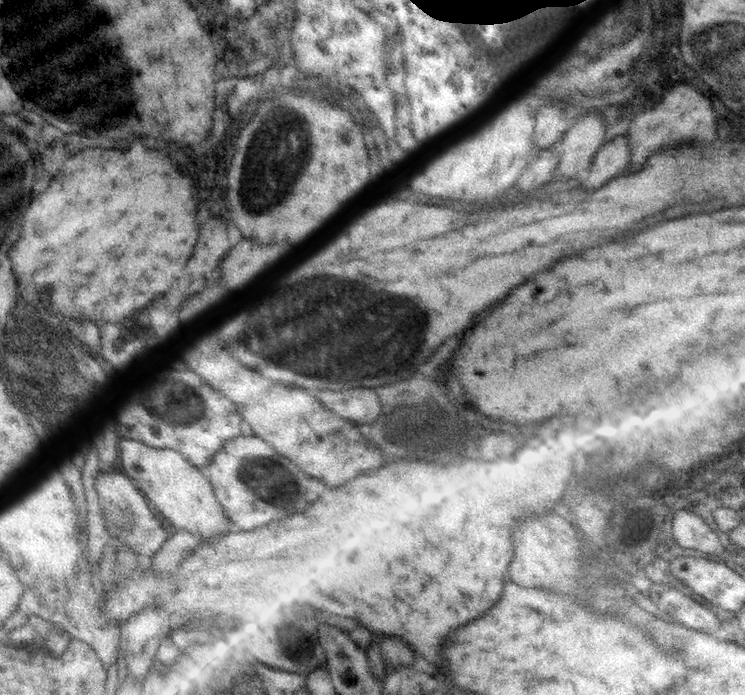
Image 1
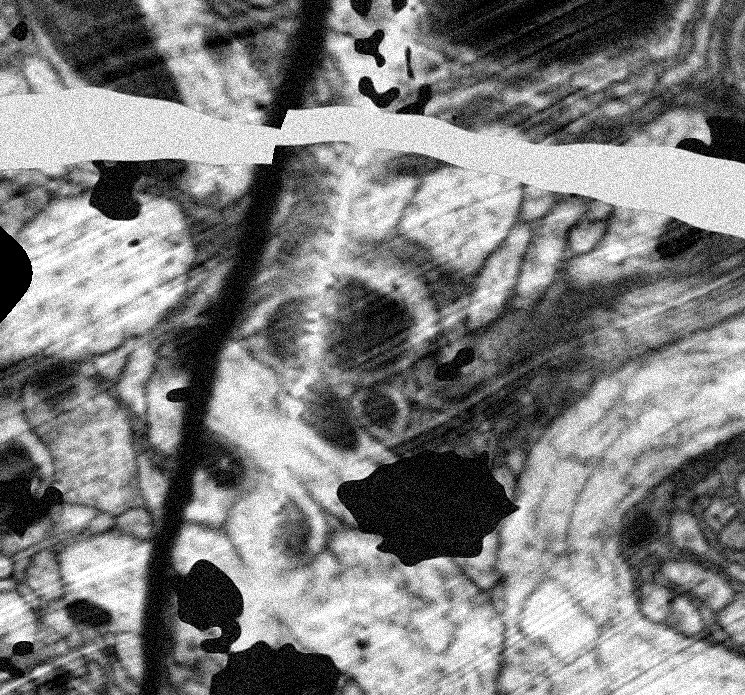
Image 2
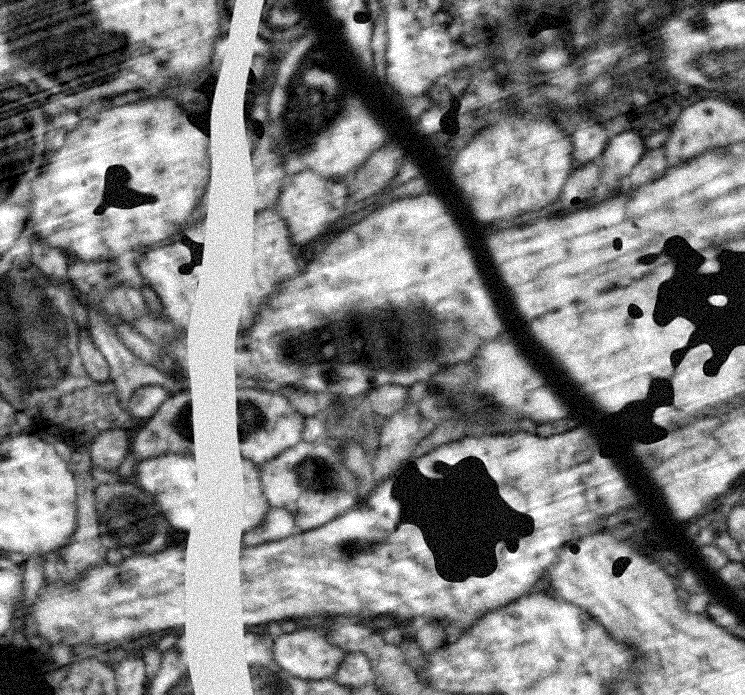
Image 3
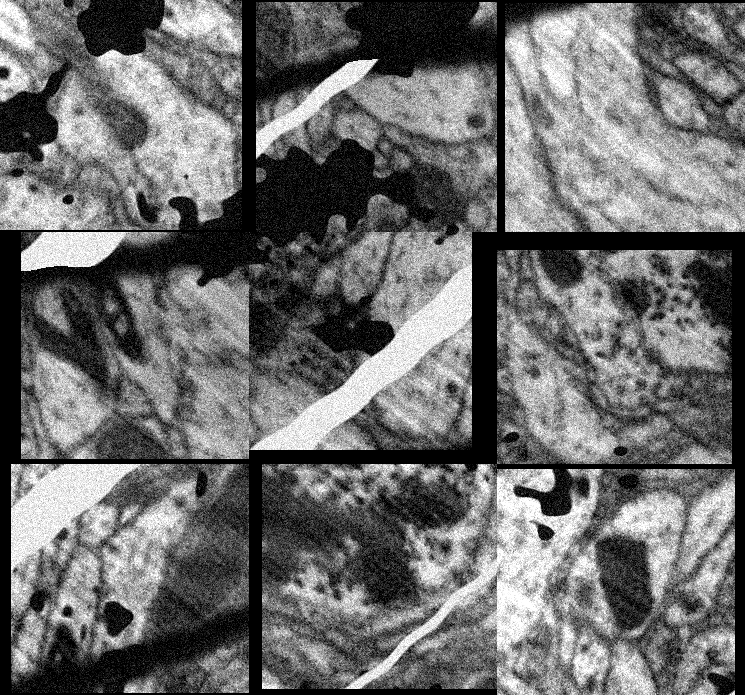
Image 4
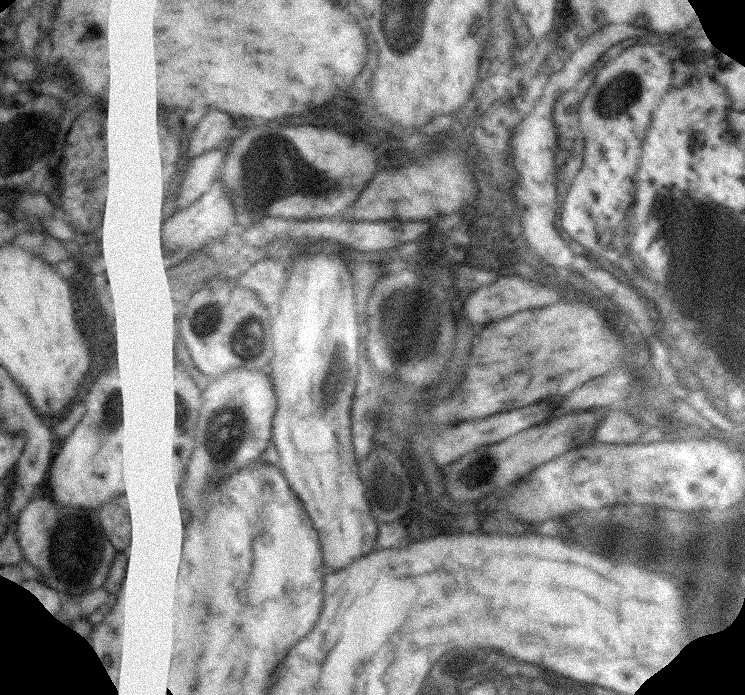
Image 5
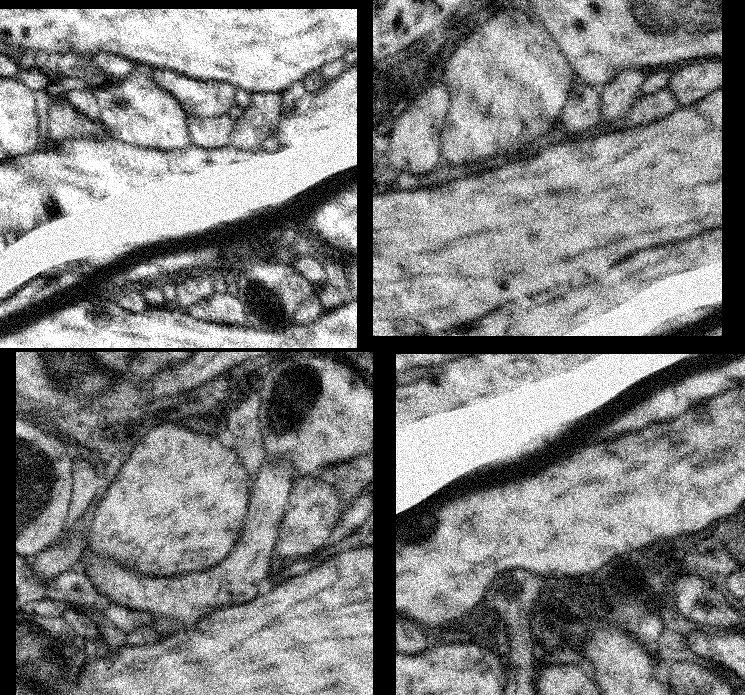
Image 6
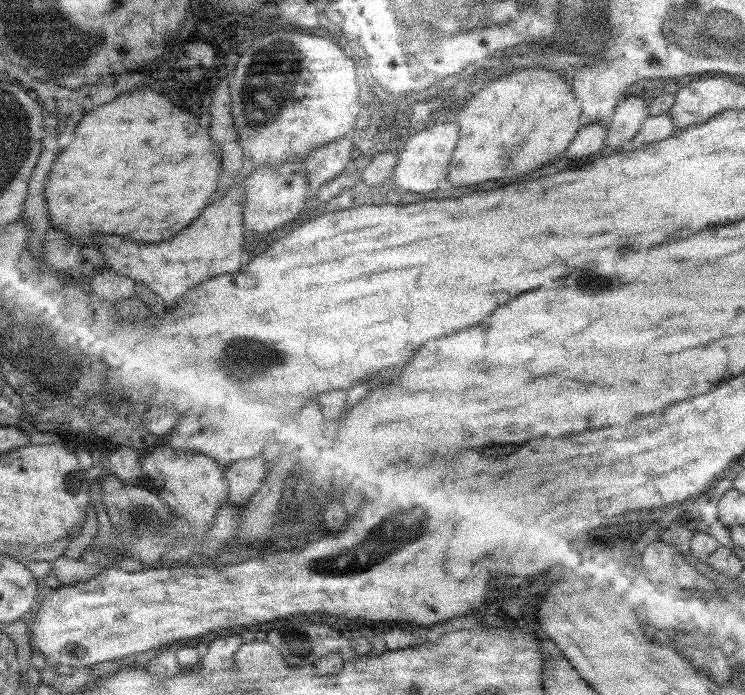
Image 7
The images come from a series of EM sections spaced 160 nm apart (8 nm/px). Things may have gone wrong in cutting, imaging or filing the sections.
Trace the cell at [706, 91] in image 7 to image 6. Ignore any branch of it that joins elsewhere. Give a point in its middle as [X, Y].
[691, 83]

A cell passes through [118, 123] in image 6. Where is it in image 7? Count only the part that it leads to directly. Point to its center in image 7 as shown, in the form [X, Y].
[194, 485]

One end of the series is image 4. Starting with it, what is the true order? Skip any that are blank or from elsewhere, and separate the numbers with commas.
4, 5, 2, 1, 3, 7, 6

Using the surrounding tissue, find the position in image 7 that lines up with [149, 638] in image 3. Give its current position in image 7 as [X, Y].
[179, 649]

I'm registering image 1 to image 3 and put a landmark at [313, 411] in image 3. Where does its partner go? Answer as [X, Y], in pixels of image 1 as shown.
[247, 404]

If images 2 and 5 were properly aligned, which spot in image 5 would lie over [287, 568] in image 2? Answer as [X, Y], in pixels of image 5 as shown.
[206, 443]

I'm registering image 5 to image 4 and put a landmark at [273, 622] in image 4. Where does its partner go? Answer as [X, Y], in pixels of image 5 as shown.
[634, 327]

